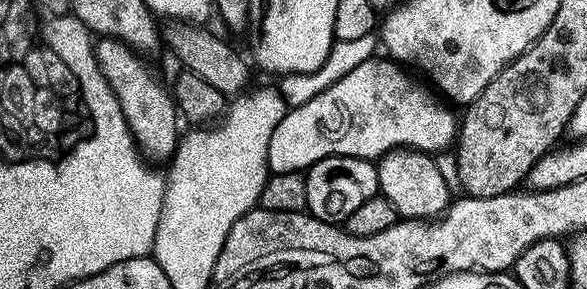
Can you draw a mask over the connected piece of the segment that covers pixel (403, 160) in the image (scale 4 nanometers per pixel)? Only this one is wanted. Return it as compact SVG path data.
M407 146L385 152L376 164L379 195L394 206L397 217L405 220L431 220L439 217L450 203L448 180L429 153Z

